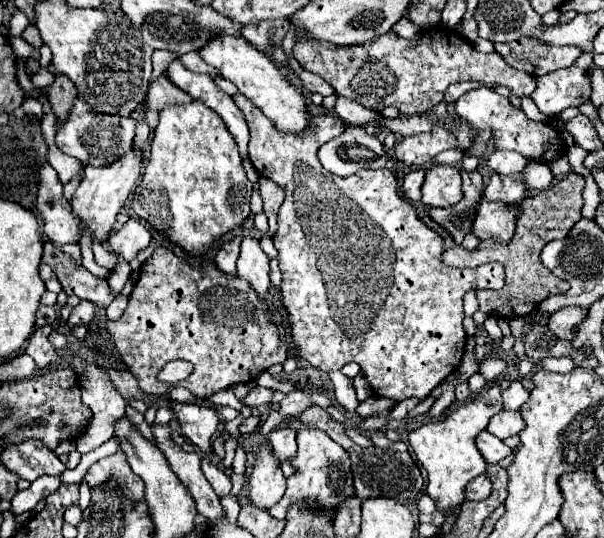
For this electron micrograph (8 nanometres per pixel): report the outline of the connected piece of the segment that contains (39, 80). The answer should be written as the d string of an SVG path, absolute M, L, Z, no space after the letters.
M41 67L41 74L35 74L31 77L31 81L35 86L50 86L54 79L55 75L43 67Z

